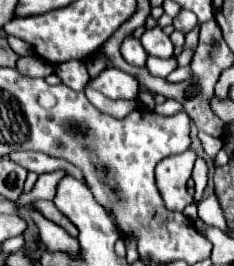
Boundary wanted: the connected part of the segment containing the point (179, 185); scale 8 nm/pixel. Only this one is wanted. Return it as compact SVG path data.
M189 149L175 157L163 159L155 169L157 189L169 211L183 211L189 203L193 203L193 197L187 193L187 181L191 177L195 157L195 151Z

